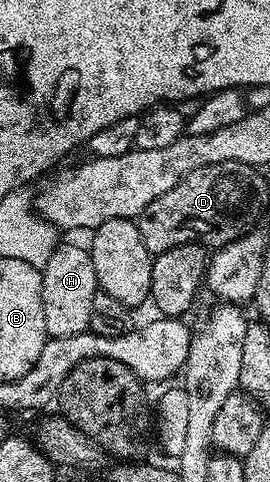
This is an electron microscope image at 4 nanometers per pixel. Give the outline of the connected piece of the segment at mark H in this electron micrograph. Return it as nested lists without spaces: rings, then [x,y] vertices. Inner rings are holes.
[[[61,243],[54,250],[54,254],[50,254],[40,277],[42,278],[42,314],[46,318],[46,330],[49,337],[69,336],[70,334],[82,334],[88,331],[90,306],[94,302],[94,294],[98,291],[91,251],[87,247],[79,248],[76,244]]]

